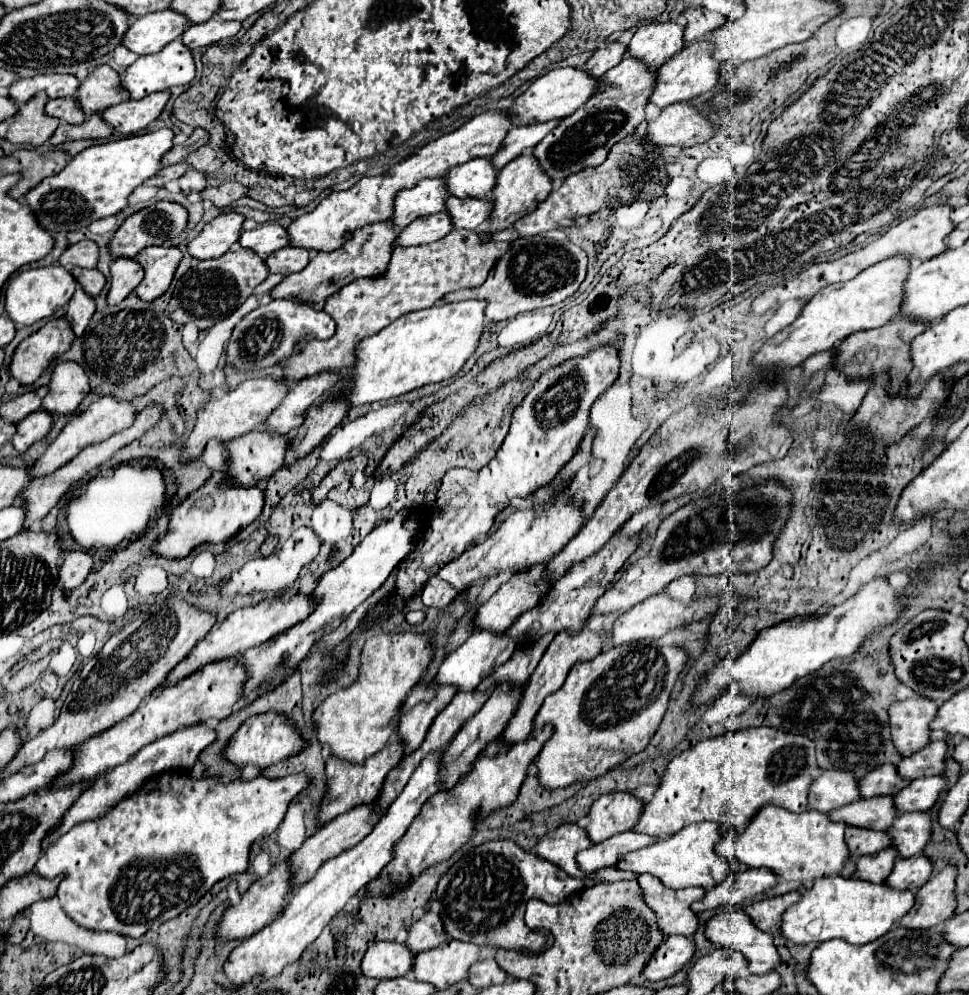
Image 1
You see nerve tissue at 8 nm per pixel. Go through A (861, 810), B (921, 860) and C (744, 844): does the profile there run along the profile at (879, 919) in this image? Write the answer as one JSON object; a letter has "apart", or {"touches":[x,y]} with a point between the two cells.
{"A":"apart","B":{"touches":[900,888]},"C":{"touches":[824,876]}}

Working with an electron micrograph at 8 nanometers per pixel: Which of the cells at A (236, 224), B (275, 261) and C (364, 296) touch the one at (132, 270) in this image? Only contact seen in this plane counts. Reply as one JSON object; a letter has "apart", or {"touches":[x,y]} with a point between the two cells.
{"A":"apart","B":"apart","C":"apart"}

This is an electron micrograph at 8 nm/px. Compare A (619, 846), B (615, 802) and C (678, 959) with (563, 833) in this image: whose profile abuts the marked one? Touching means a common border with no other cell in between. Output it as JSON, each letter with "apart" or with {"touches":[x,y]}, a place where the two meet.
{"A":{"touches":[577,861]},"B":{"touches":[588,835]},"C":"apart"}

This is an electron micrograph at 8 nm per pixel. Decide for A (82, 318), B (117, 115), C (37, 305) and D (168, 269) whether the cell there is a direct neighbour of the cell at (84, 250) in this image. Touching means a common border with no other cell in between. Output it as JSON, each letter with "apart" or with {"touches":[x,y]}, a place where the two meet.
{"A":"apart","B":"apart","C":{"touches":[64,266]},"D":"apart"}

